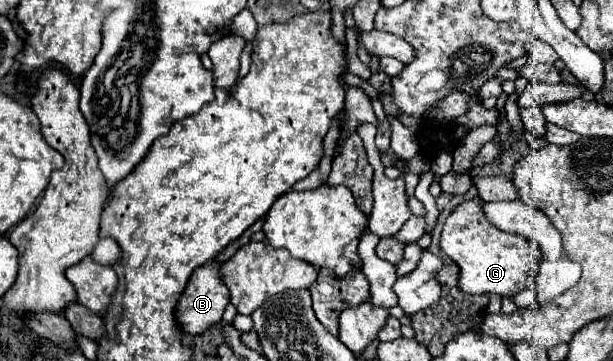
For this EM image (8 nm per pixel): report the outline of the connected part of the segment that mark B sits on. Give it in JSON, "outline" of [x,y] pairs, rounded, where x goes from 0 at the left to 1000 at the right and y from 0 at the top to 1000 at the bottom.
{"outline":[[[341,726],[341,731],[331,731],[325,737],[312,770],[308,770],[308,792],[299,803],[289,848],[285,848],[285,864],[289,864],[289,898],[295,903],[295,920],[299,925],[312,925],[312,931],[321,931],[321,925],[331,925],[338,909],[344,909],[347,898],[361,892],[361,875],[364,875],[364,859],[367,848],[374,842],[374,803],[367,798],[367,787],[361,781],[357,765],[357,737],[361,731],[351,731],[351,726]]]}

